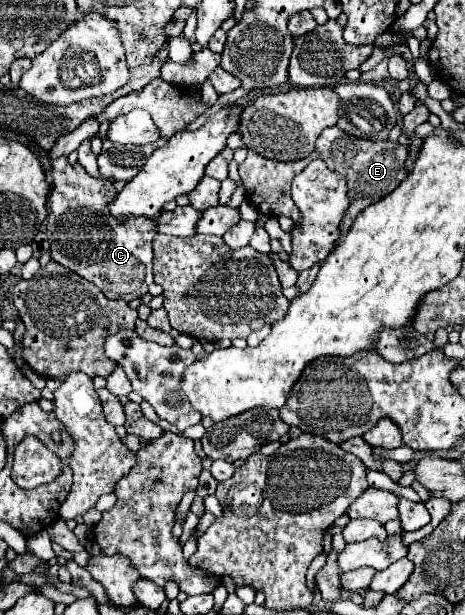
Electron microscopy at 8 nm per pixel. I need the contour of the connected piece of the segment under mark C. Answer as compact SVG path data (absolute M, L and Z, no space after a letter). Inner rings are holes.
M60 157L52 161L52 195L50 195L50 205L52 211L48 215L48 241L50 241L50 251L52 259L78 275L82 275L86 281L92 281L108 299L122 299L122 301L132 301L148 293L148 287L152 285L152 239L154 239L154 221L152 219L132 219L132 223L124 223L126 227L120 227L112 215L108 215L106 203L116 195L116 189L112 181L98 179L86 173L86 169L80 163L70 165L66 157Z

